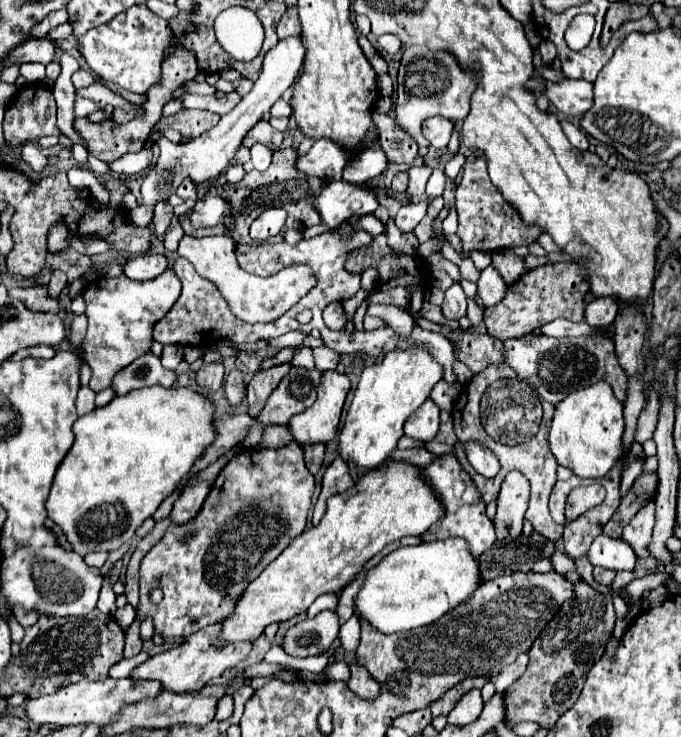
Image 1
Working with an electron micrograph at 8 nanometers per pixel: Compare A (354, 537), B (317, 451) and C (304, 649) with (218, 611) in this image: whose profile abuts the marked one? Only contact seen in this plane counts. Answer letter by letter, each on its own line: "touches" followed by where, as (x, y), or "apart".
A: touches (260, 573)
B: touches (304, 462)
C: apart

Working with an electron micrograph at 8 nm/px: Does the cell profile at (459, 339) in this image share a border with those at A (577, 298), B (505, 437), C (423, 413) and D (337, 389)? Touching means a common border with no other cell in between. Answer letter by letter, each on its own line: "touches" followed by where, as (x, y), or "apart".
A: touches (494, 337)
B: touches (488, 365)
C: apart
D: apart

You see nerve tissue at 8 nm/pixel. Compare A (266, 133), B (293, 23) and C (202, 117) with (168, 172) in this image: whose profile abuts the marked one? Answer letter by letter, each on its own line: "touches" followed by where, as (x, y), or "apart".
A: touches (249, 130)
B: touches (290, 35)
C: touches (203, 132)

